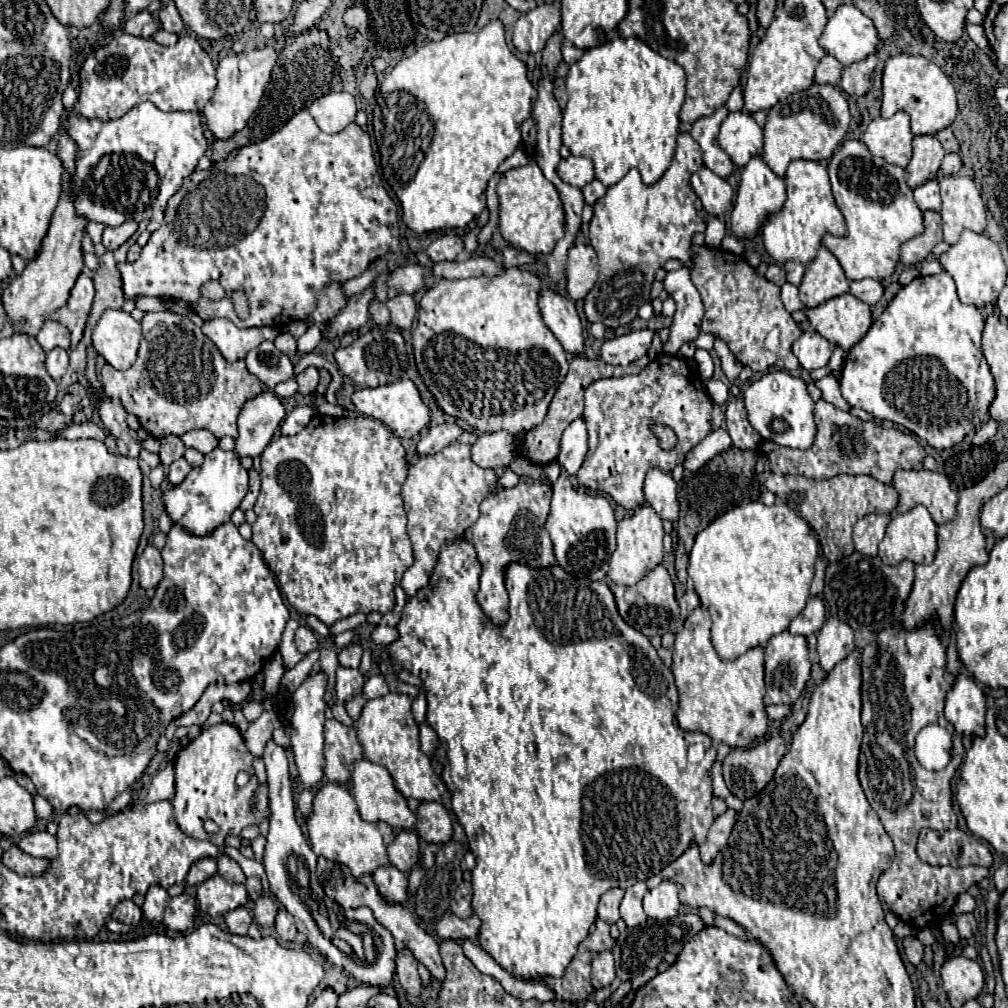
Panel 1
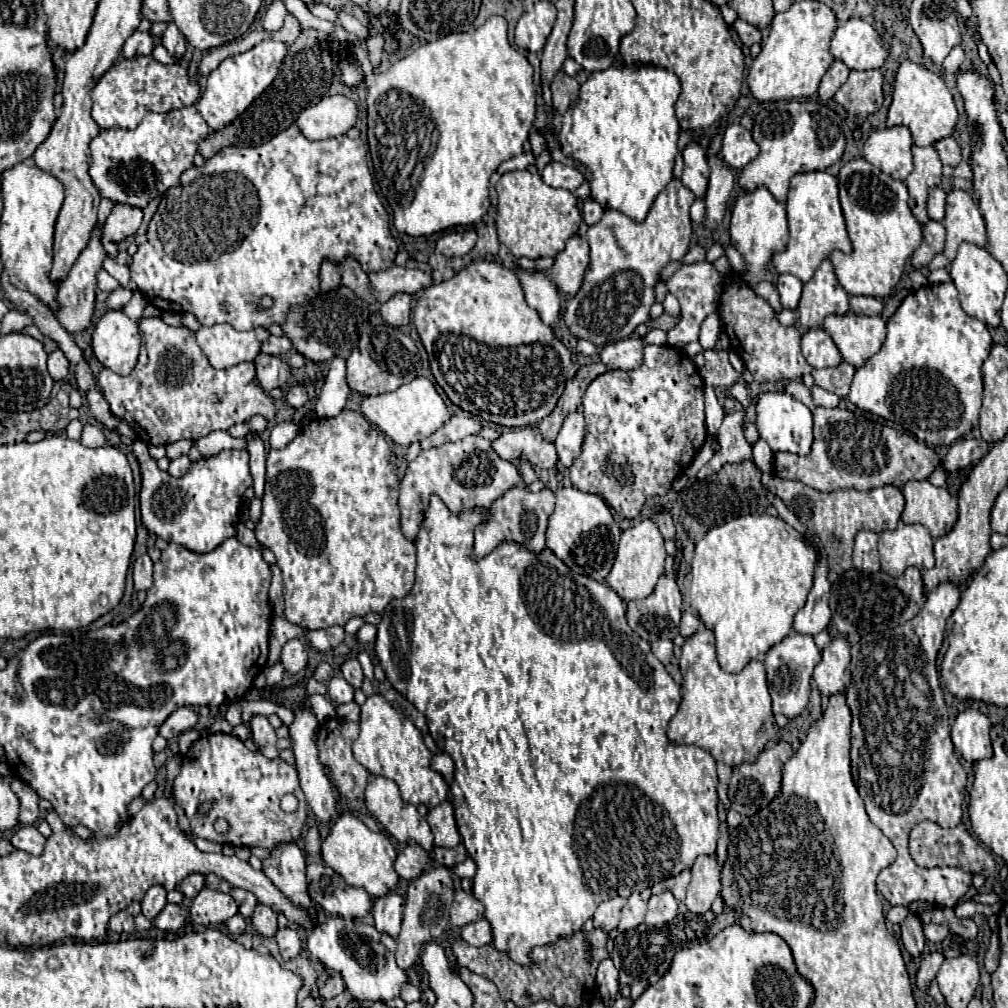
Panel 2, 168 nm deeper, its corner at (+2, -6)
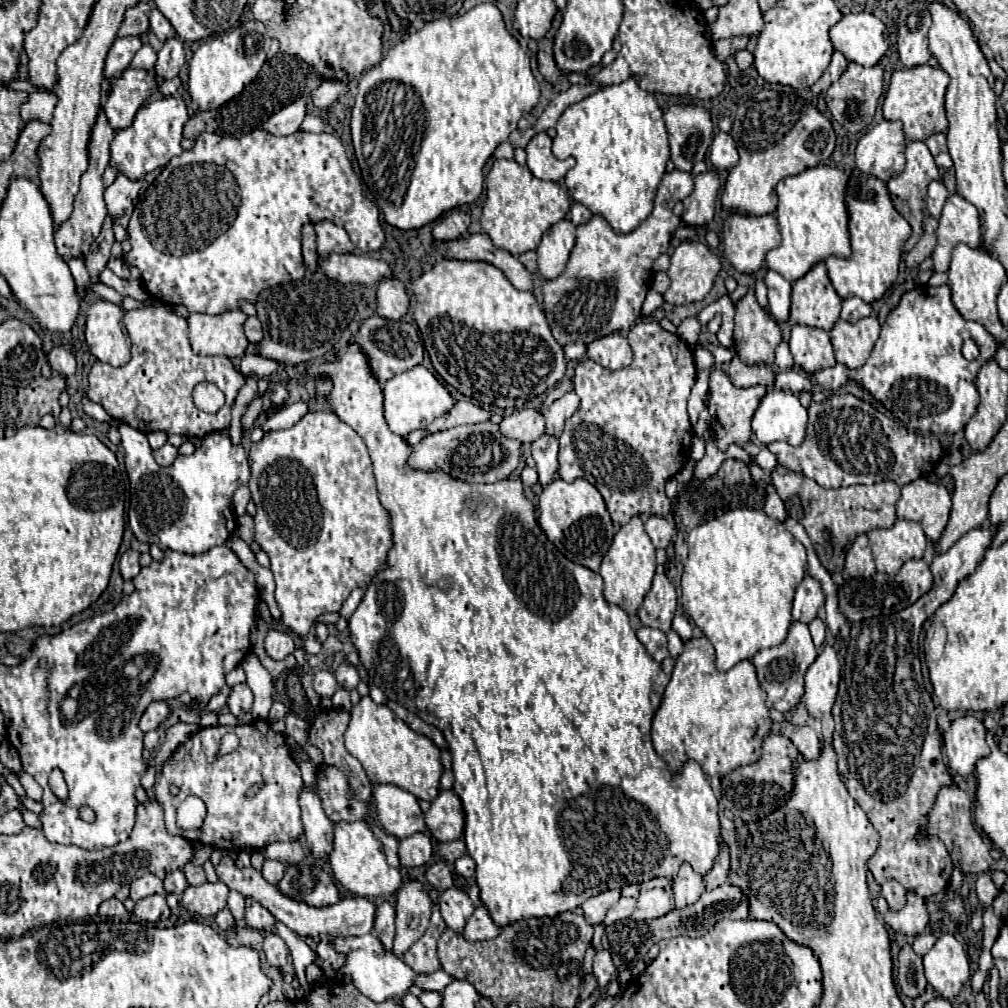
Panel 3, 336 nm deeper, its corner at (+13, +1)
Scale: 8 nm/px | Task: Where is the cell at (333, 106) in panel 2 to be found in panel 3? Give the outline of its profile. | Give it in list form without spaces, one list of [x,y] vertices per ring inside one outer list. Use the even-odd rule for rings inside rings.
[[[296,100],[294,104],[288,104],[286,108],[274,112],[274,116],[270,116],[270,120],[266,120],[266,124],[262,124],[262,130],[270,132],[274,136],[290,136],[290,134],[298,132],[304,116],[306,116],[306,102]]]

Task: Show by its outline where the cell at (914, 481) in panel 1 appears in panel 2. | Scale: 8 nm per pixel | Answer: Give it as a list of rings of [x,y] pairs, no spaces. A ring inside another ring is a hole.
[[[927,479],[905,483],[903,497],[905,509],[901,521],[925,525],[933,539],[949,533],[957,521],[957,499],[951,497],[947,489],[935,487]]]

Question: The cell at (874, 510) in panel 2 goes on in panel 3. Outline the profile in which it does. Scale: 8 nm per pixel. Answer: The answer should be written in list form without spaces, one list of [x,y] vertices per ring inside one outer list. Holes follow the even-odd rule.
[[[776,466],[772,482],[786,504],[786,510],[808,532],[822,566],[828,572],[842,572],[846,550],[858,534],[866,534],[874,528],[890,528],[896,522],[896,502],[900,498],[900,486],[886,480],[872,486],[848,486],[826,490],[814,480],[796,474],[784,466]]]

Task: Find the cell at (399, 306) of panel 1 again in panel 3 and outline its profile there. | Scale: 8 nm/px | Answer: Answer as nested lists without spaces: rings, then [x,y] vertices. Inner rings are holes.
[[[398,278],[382,280],[376,298],[378,298],[378,314],[388,320],[400,320],[410,308],[410,296],[406,292],[406,284]]]

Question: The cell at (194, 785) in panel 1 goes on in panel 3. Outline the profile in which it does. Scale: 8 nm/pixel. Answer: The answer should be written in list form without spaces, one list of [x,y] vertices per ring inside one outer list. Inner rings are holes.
[[[254,720],[246,726],[210,726],[202,728],[200,732],[192,734],[176,752],[164,762],[160,778],[156,782],[156,800],[162,804],[164,810],[164,824],[170,834],[182,836],[190,842],[202,842],[206,846],[214,846],[220,850],[262,850],[272,842],[286,842],[298,840],[304,832],[300,820],[300,806],[298,796],[302,790],[302,776],[300,768],[292,758],[290,746],[284,740],[282,732],[274,732],[270,720]],[[234,732],[240,738],[240,744],[230,754],[218,754],[222,736]],[[170,786],[178,786],[178,796],[170,796]],[[196,794],[204,800],[208,808],[208,816],[198,830],[182,830],[176,826],[176,806],[186,796]]]

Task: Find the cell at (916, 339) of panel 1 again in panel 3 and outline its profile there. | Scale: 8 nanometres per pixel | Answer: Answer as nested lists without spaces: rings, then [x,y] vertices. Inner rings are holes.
[[[920,286],[906,292],[900,304],[888,314],[872,356],[862,368],[850,370],[850,378],[858,380],[908,430],[956,434],[968,424],[978,408],[974,380],[982,364],[994,358],[996,348],[994,338],[978,322],[960,316],[950,300],[948,286]],[[966,338],[974,338],[980,348],[980,356],[972,362],[960,352],[962,340]]]

